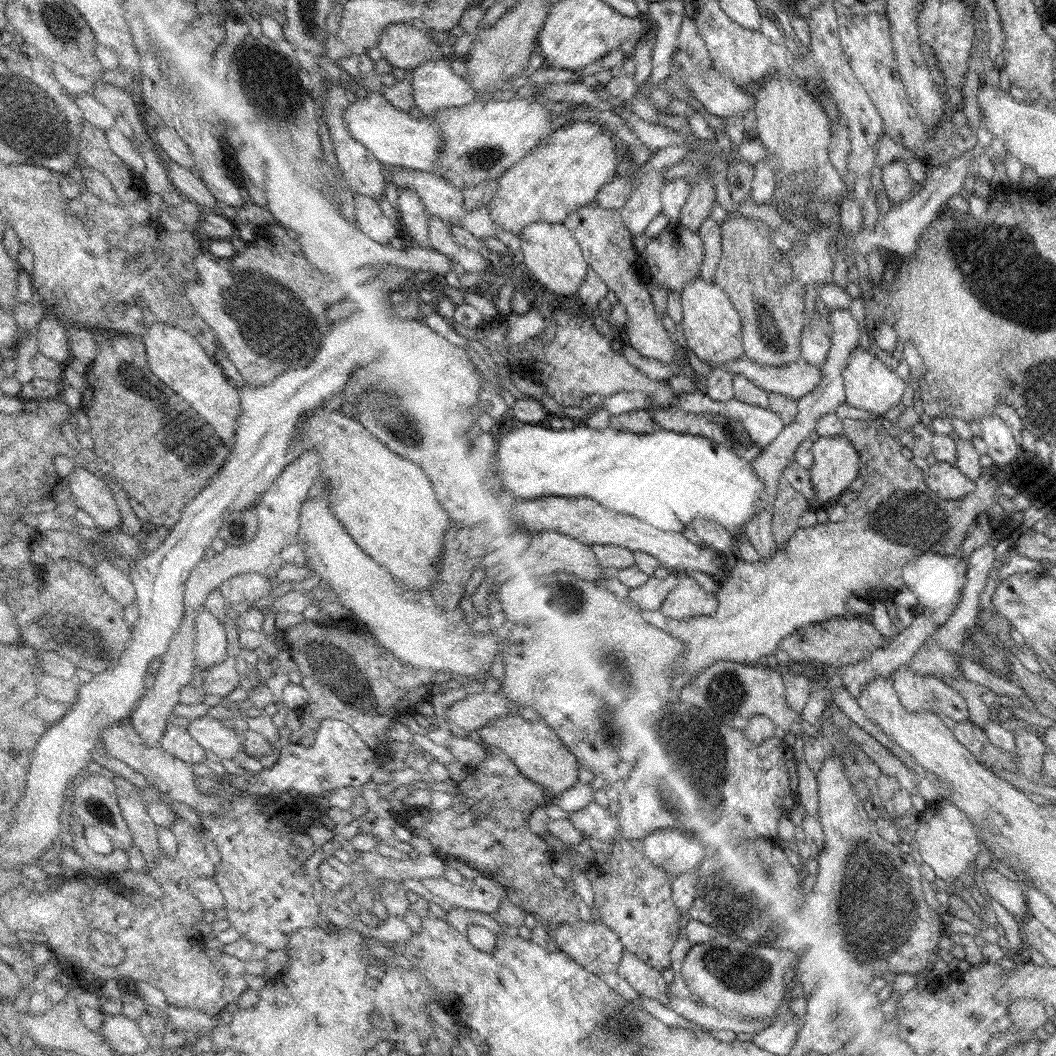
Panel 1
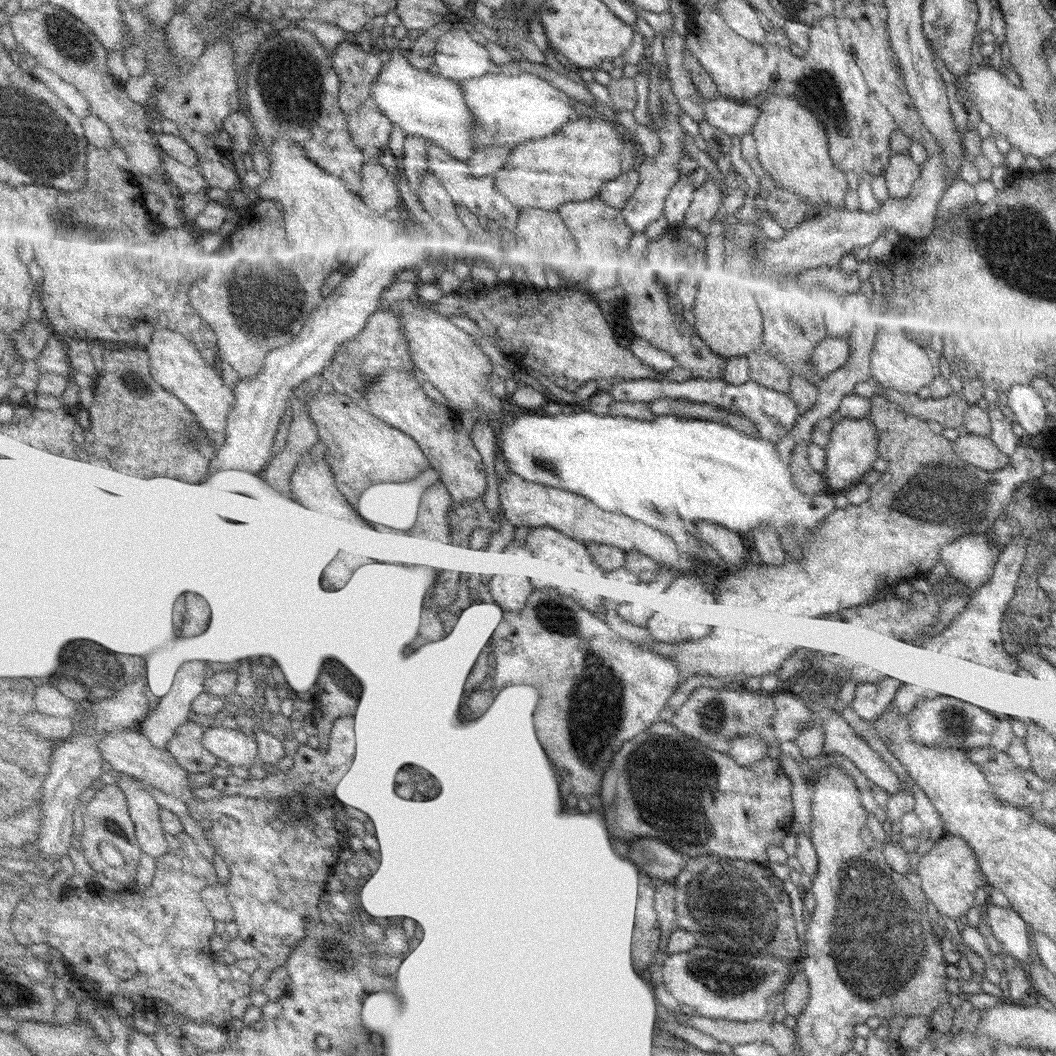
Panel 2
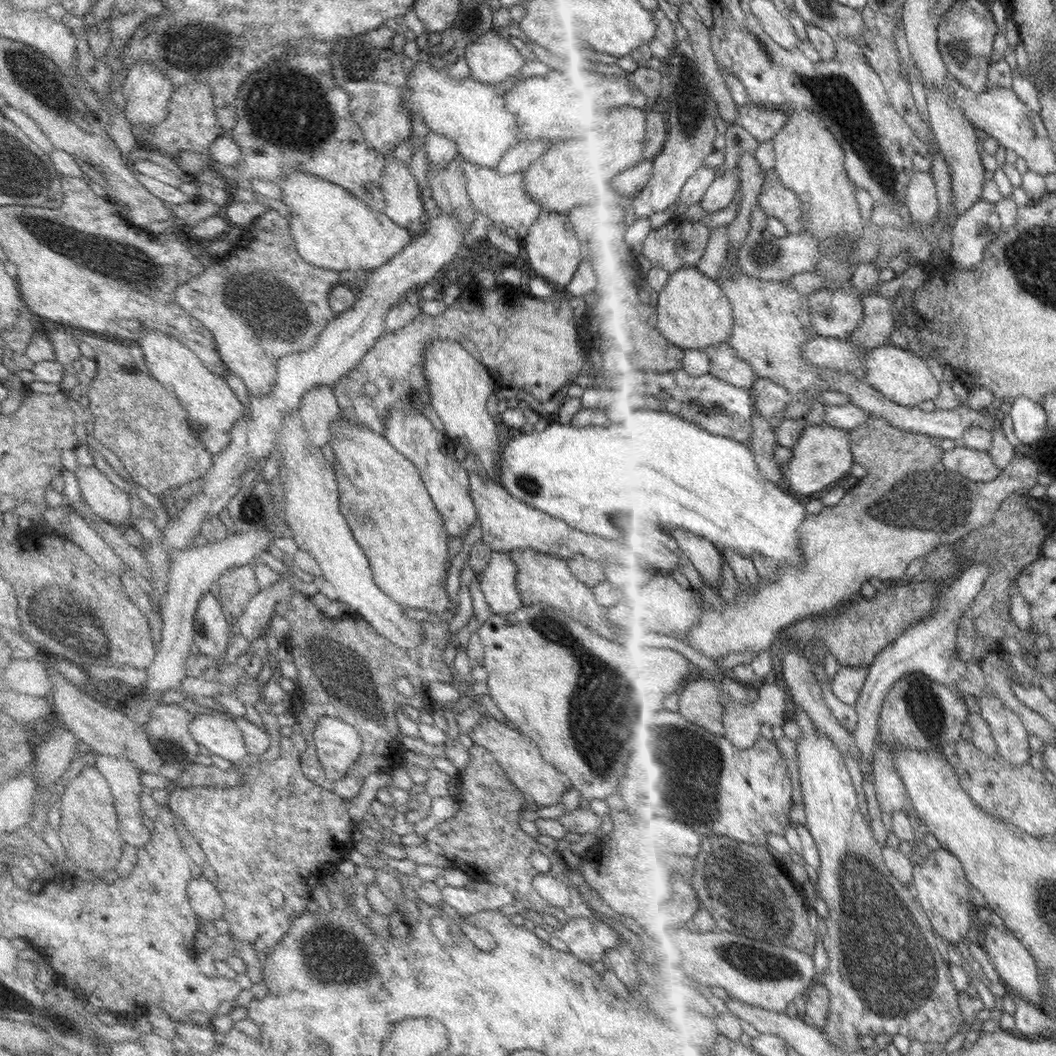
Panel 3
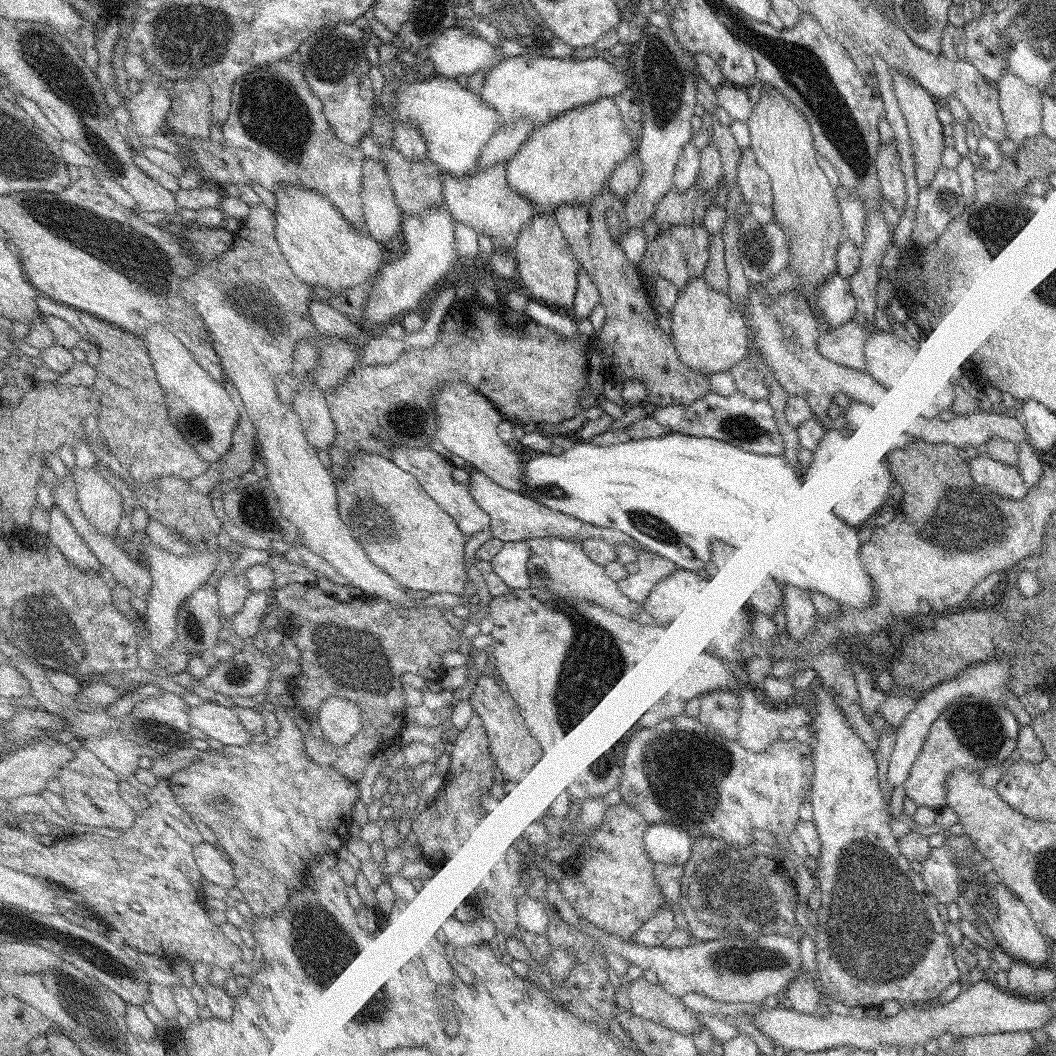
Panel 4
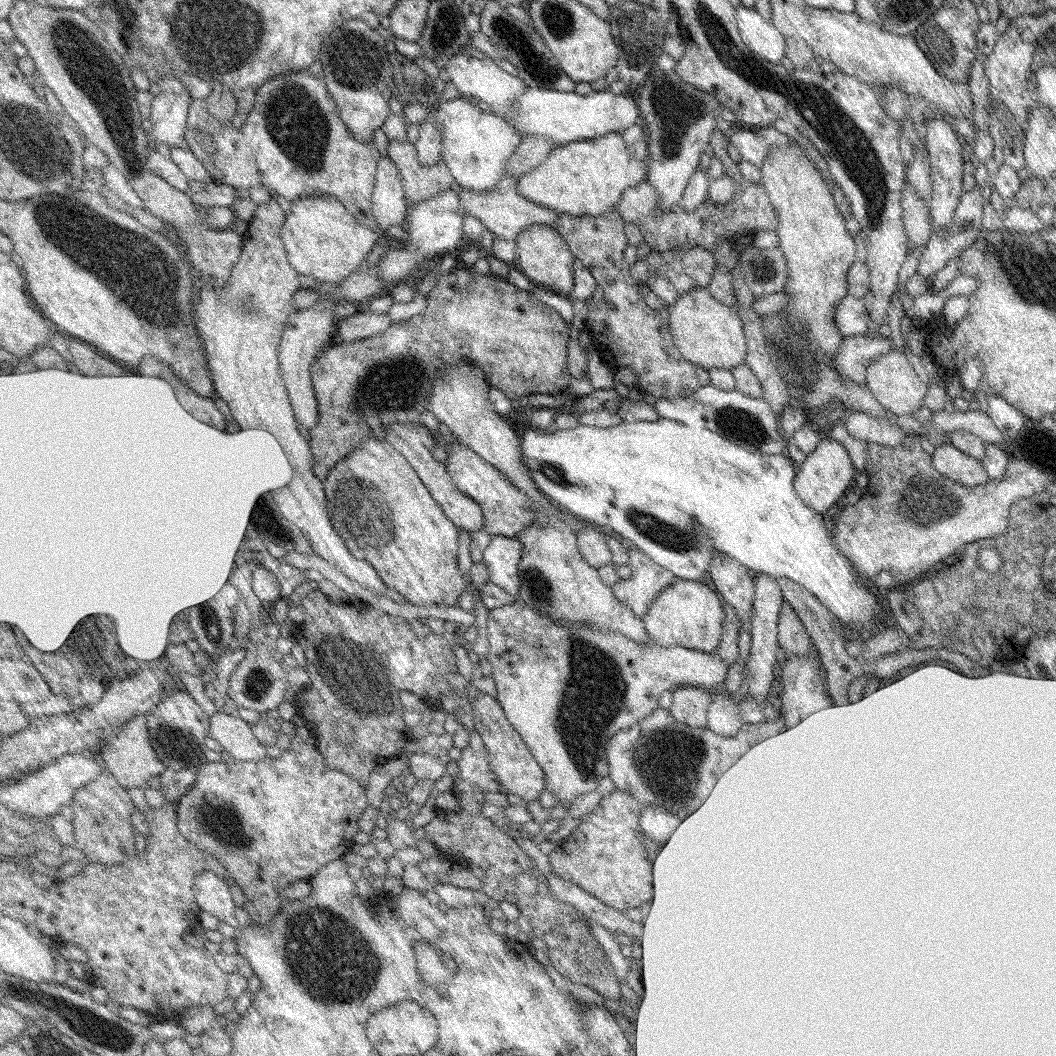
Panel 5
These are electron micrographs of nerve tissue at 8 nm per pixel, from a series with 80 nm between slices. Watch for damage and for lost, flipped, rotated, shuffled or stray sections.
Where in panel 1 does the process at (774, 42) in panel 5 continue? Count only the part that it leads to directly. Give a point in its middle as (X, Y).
(743, 8)

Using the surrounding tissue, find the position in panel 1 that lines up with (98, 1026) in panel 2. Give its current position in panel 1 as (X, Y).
(81, 1013)

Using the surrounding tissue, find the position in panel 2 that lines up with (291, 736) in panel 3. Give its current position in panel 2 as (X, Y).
(306, 740)

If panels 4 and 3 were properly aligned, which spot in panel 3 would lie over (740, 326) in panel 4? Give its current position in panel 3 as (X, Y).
(725, 313)

